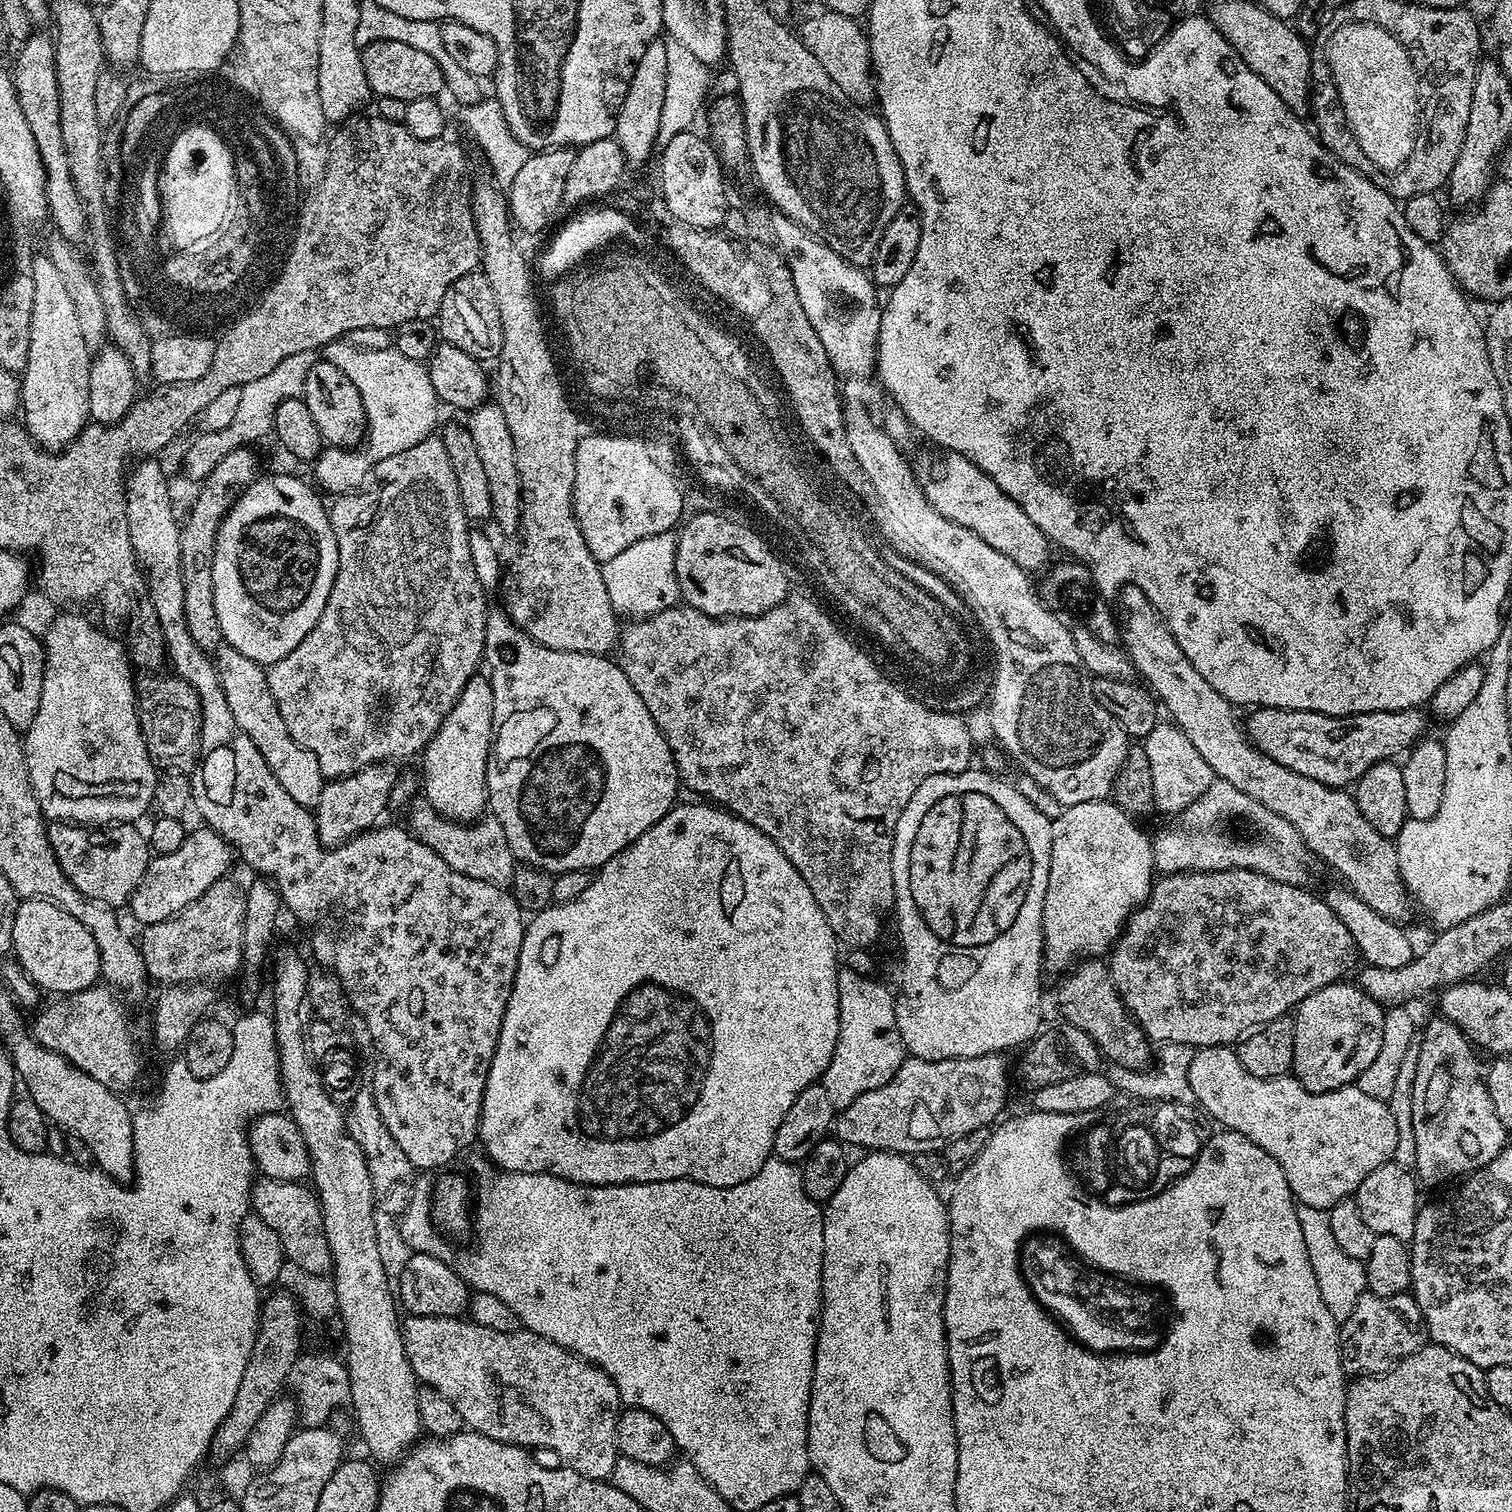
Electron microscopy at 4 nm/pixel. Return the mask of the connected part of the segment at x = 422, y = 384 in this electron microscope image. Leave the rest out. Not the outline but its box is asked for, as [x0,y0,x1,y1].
[314,338,438,494]

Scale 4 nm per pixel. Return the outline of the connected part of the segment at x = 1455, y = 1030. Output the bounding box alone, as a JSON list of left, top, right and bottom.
[1412,1018,1510,1184]

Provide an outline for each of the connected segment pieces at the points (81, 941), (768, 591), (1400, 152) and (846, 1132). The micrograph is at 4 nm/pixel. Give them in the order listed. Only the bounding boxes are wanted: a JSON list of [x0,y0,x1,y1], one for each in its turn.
[[12,900,101,993],[676,512,788,616],[1326,23,1422,174],[835,1052,1010,1154]]

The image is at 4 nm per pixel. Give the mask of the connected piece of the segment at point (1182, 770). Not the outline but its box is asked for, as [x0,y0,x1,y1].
[1142,722,1215,816]

